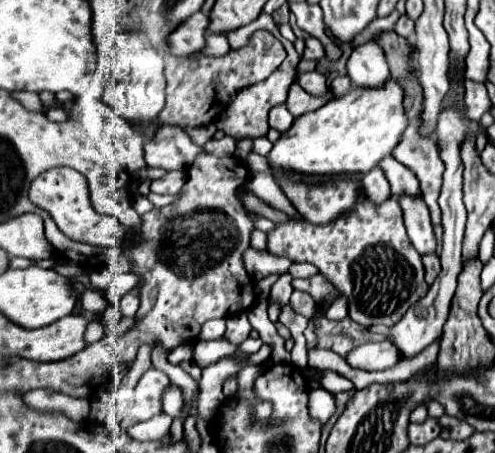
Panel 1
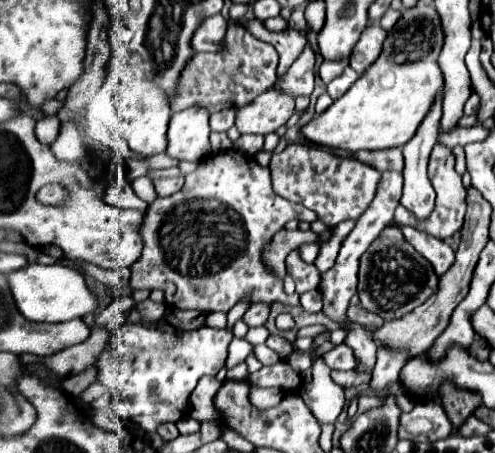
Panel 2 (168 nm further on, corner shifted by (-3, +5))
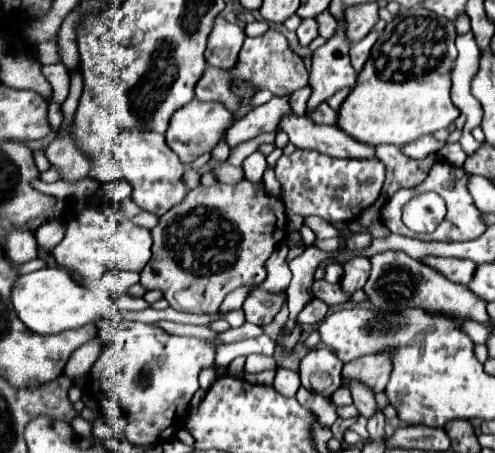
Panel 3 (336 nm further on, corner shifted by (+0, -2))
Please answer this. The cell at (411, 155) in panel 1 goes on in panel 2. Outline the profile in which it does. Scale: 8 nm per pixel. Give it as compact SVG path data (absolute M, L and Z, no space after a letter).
M436 143L432 149L432 158L430 158L430 168L428 168L428 176L430 176L430 182L436 190L436 208L432 212L430 218L426 218L424 222L418 222L412 218L410 212L406 212L402 206L398 206L396 210L396 216L394 220L398 224L406 224L406 226L414 226L414 228L420 228L424 232L428 232L430 236L436 236L436 238L448 238L452 236L456 230L460 230L462 222L464 222L464 212L466 212L466 202L464 202L464 186L462 186L462 178L460 174L455 170L455 157L453 153L450 154L450 149Z

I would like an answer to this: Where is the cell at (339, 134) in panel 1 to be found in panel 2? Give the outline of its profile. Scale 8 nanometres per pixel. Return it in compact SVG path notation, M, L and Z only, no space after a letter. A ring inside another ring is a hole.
M418 4L404 10L398 24L388 32L380 58L326 112L304 124L300 134L312 144L342 148L346 152L404 146L430 110L434 96L444 86L438 66L442 42L440 18L430 4ZM392 56L402 56L402 64Z

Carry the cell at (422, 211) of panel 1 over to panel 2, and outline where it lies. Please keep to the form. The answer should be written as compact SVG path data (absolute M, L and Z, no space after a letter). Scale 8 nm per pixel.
M436 104L436 108L432 108L432 112L424 118L424 124L420 124L420 132L416 132L416 136L412 140L408 140L408 144L404 144L402 154L404 154L404 190L402 190L402 198L400 204L414 214L416 220L426 220L432 214L434 204L434 188L430 184L428 178L428 158L430 158L430 150L436 144L436 136L438 136L438 122L442 118L442 104Z

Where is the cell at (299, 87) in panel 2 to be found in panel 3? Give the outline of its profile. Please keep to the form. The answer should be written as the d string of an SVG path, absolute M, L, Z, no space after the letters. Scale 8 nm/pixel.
M273 97L269 103L249 111L245 117L241 117L225 135L227 145L233 149L243 141L249 141L261 133L275 131L279 125L281 115L293 113L289 107L289 97Z

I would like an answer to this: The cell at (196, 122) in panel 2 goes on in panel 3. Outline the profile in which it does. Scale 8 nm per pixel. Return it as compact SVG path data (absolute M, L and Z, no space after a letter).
M193 99L185 107L181 107L177 113L173 113L173 119L165 133L165 139L167 139L167 145L177 153L181 163L187 165L193 159L197 159L199 155L211 153L213 147L219 145L225 131L229 129L229 123L231 125L235 123L235 115L223 103L209 103L209 101L201 103L201 101Z

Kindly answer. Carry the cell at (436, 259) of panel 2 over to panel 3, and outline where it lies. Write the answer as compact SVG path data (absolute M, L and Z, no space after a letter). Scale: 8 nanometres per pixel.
M427 257L427 259L423 259L423 263L427 263L429 267L437 269L439 273L443 273L449 281L461 283L461 285L467 285L473 279L473 271L477 269L477 263L473 263L471 259Z

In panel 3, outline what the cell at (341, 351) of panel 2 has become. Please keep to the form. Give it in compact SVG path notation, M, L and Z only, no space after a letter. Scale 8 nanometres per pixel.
M327 347L311 349L299 365L301 385L313 393L331 397L339 389L343 363Z

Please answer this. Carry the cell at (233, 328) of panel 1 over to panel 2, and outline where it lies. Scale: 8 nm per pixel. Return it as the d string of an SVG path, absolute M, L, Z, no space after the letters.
M252 304L248 308L248 312L242 316L242 320L248 326L262 326L266 322L266 318L268 318L268 312L270 312L268 304Z

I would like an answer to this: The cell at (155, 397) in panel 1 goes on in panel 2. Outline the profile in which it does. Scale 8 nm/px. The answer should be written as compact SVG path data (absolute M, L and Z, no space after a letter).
M124 324L110 340L110 346L142 346L142 352L134 364L134 374L128 382L128 394L132 398L134 412L130 420L144 428L146 432L154 432L160 422L178 422L188 414L188 398L196 388L198 380L206 374L216 376L224 366L228 344L232 340L230 330L216 328L198 328L186 332L182 338L174 338L172 332L162 332L156 326L144 324Z

